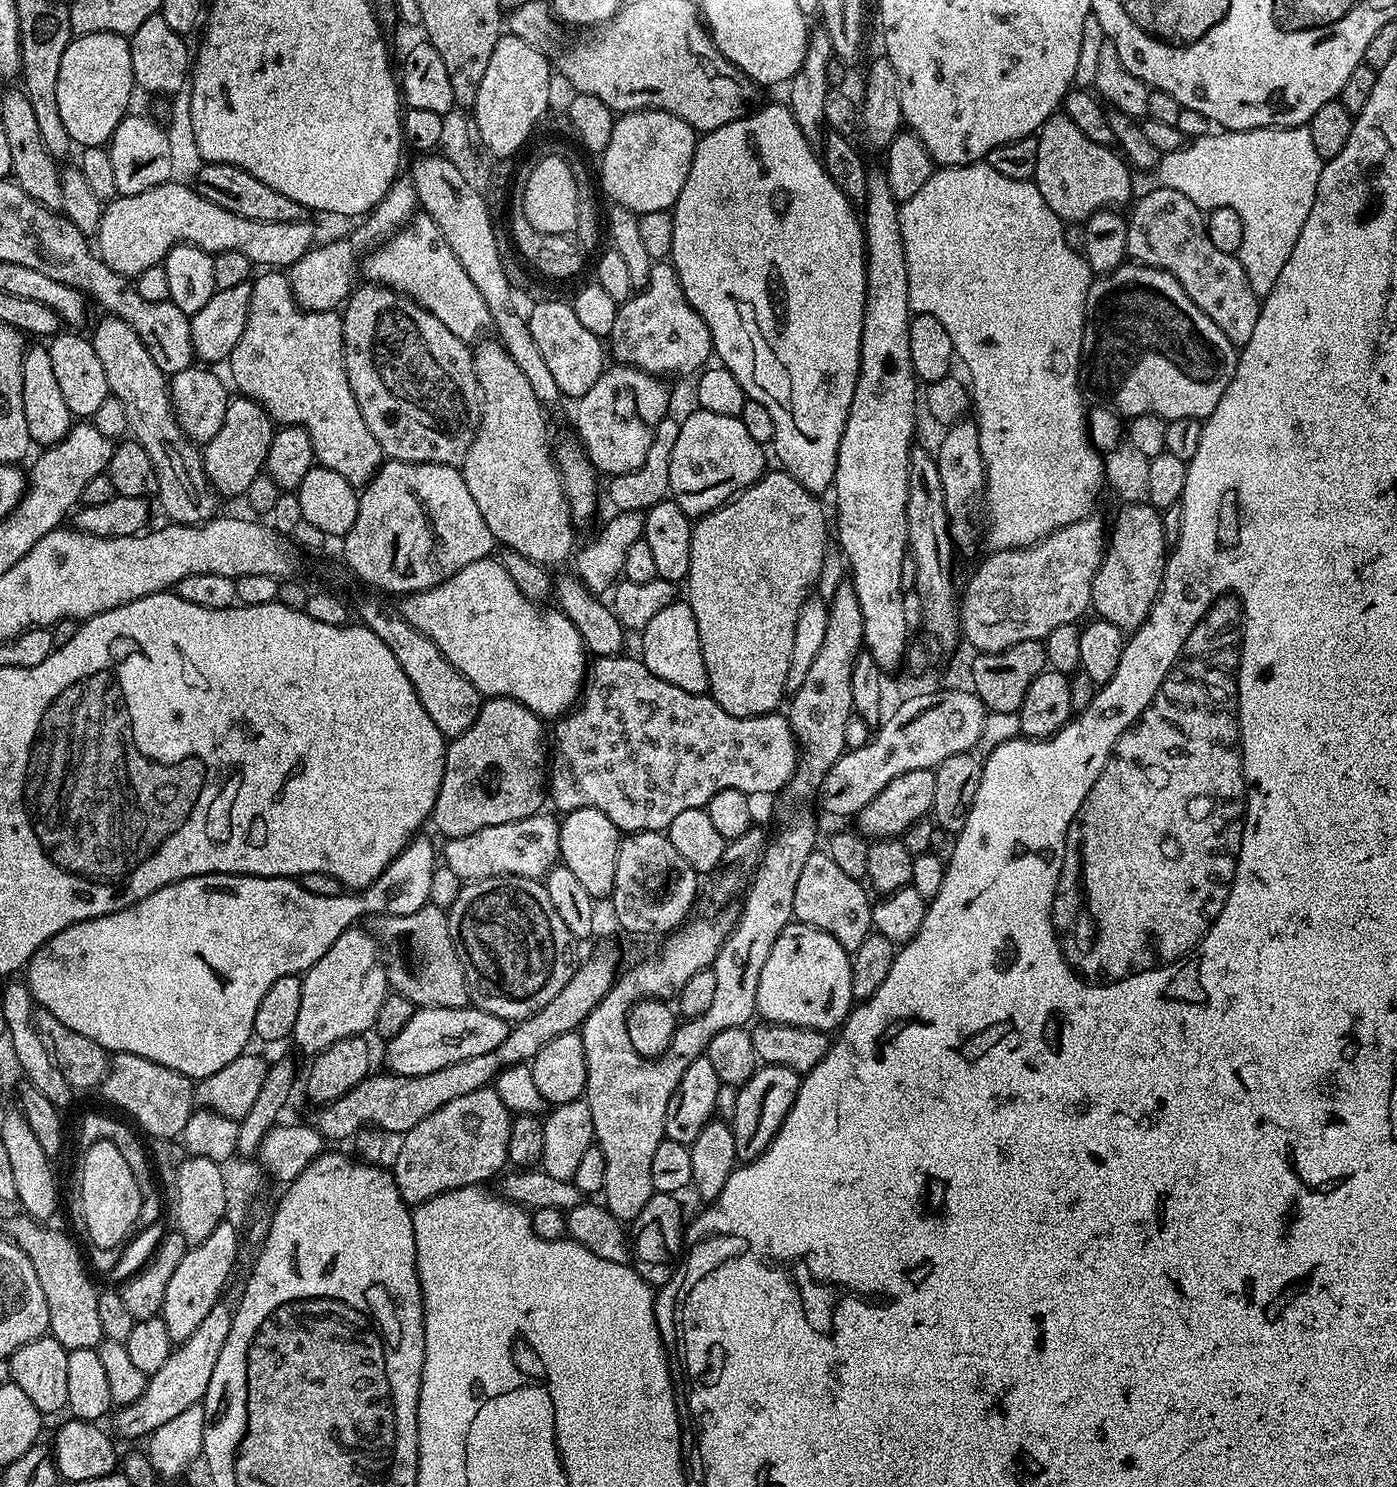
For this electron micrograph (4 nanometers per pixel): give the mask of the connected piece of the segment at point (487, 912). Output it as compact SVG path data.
M494 876L465 883L454 906L447 909L448 924L458 930L458 951L466 974L468 994L475 1007L486 1010L509 1022L519 1022L533 1016L546 1006L570 982L576 973L578 941L566 930L558 910L550 903L539 879L520 876Z

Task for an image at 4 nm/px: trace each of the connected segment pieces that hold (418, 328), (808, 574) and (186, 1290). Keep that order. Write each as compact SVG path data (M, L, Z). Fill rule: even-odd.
M364 282L353 291L342 308L342 338L344 339L344 365L346 378L350 382L350 390L354 390L354 398L358 402L358 410L362 410L362 418L366 426L370 426L370 434L378 438L381 453L388 460L401 460L415 464L454 464L463 465L466 454L470 450L470 442L474 442L476 431L480 425L480 387L472 361L473 349L458 334L450 334L430 310L418 306L403 292L395 292L382 284Z
M783 470L765 471L764 475L751 484L749 488L732 497L727 504L715 508L699 517L693 523L692 537L690 538L690 570L686 587L688 596L686 603L694 610L694 622L698 622L698 638L702 658L706 662L708 675L708 692L712 700L726 710L731 716L767 716L775 713L780 704L780 695L785 695L790 670L790 653L794 651L794 626L798 622L798 614L802 610L804 601L808 599L816 579L824 572L824 555L828 552L828 536L830 540L830 524L824 521L824 508L819 504L817 493L807 492L791 474Z
M227 1222L214 1226L213 1232L200 1244L191 1245L182 1262L178 1262L166 1286L166 1298L160 1311L166 1322L166 1334L170 1334L173 1342L190 1338L190 1334L198 1330L202 1318L206 1318L206 1314L210 1314L225 1295L224 1283L232 1276L232 1267L240 1252L240 1240L242 1244L241 1233L240 1236L238 1233L238 1228Z

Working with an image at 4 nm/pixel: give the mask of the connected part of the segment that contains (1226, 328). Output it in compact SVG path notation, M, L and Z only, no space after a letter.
M1153 186L1140 201L1138 200L1131 205L1132 216L1127 217L1128 256L1135 263L1161 268L1174 278L1178 278L1182 290L1190 294L1190 302L1194 302L1194 306L1198 306L1198 310L1202 310L1202 314L1206 314L1206 318L1210 318L1210 322L1214 322L1214 326L1218 326L1218 330L1222 330L1222 334L1226 334L1226 338L1230 338L1232 344L1242 346L1250 342L1254 334L1254 326L1258 323L1261 297L1254 294L1250 286L1250 278L1246 278L1246 270L1242 270L1239 259L1233 253L1218 250L1218 246L1210 242L1206 216L1202 209L1194 206L1194 202L1186 198L1186 194L1178 194L1178 190L1159 186Z

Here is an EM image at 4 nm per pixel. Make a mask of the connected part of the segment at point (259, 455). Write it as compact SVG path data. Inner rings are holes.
M241 395L229 399L222 428L202 448L206 478L217 494L221 497L243 497L247 493L250 482L254 482L254 478L261 475L273 431L272 417L257 400Z

